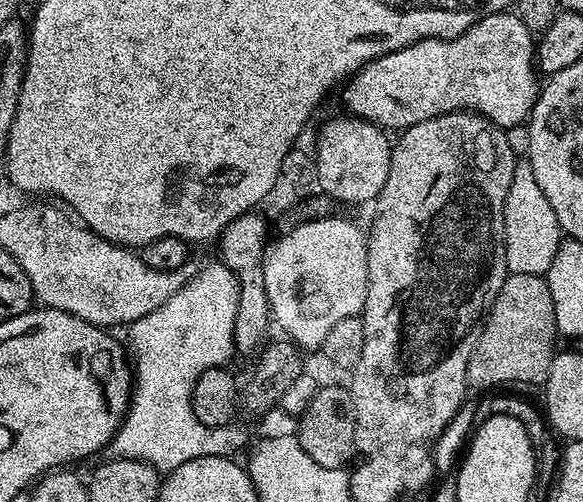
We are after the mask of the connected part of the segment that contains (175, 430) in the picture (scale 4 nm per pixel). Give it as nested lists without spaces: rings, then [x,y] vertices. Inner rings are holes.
[[[215,262],[215,264],[207,263],[206,265],[203,265],[194,278],[190,279],[190,281],[182,289],[170,296],[170,298],[168,298],[164,304],[159,306],[159,308],[129,325],[128,332],[130,332],[130,342],[128,341],[128,350],[132,359],[133,369],[132,398],[128,405],[128,409],[125,412],[124,418],[121,420],[120,428],[113,436],[108,447],[109,453],[113,457],[116,457],[117,459],[146,461],[148,464],[152,464],[157,471],[167,474],[172,470],[177,469],[178,466],[182,466],[183,463],[193,461],[194,458],[230,458],[234,455],[237,455],[236,452],[242,449],[242,451],[245,451],[247,449],[247,446],[253,439],[248,425],[239,422],[239,420],[234,420],[231,424],[227,424],[224,427],[210,428],[206,426],[205,423],[198,421],[197,415],[194,414],[192,404],[194,386],[197,384],[197,382],[199,382],[201,375],[204,374],[208,369],[225,367],[229,363],[228,360],[236,354],[234,332],[236,314],[238,312],[239,292],[240,284],[235,273],[230,271],[230,269],[221,262]]]

